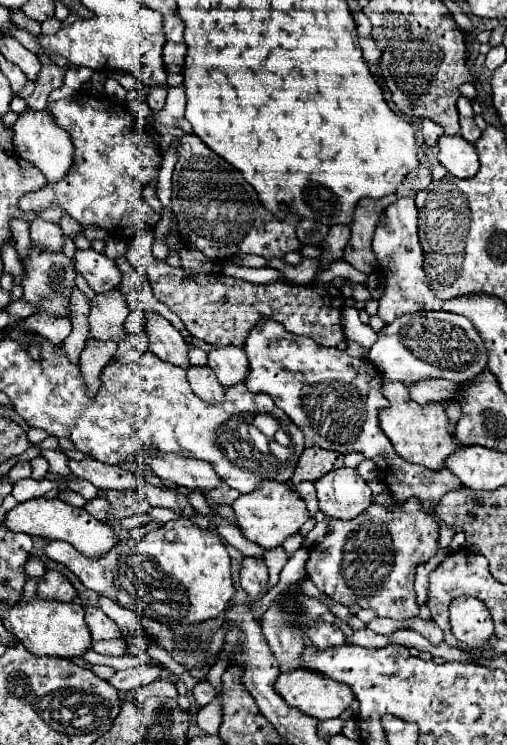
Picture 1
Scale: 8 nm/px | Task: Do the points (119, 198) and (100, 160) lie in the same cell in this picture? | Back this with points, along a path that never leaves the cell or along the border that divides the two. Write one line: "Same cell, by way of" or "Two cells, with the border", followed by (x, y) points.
Same cell, by way of (123, 192)

